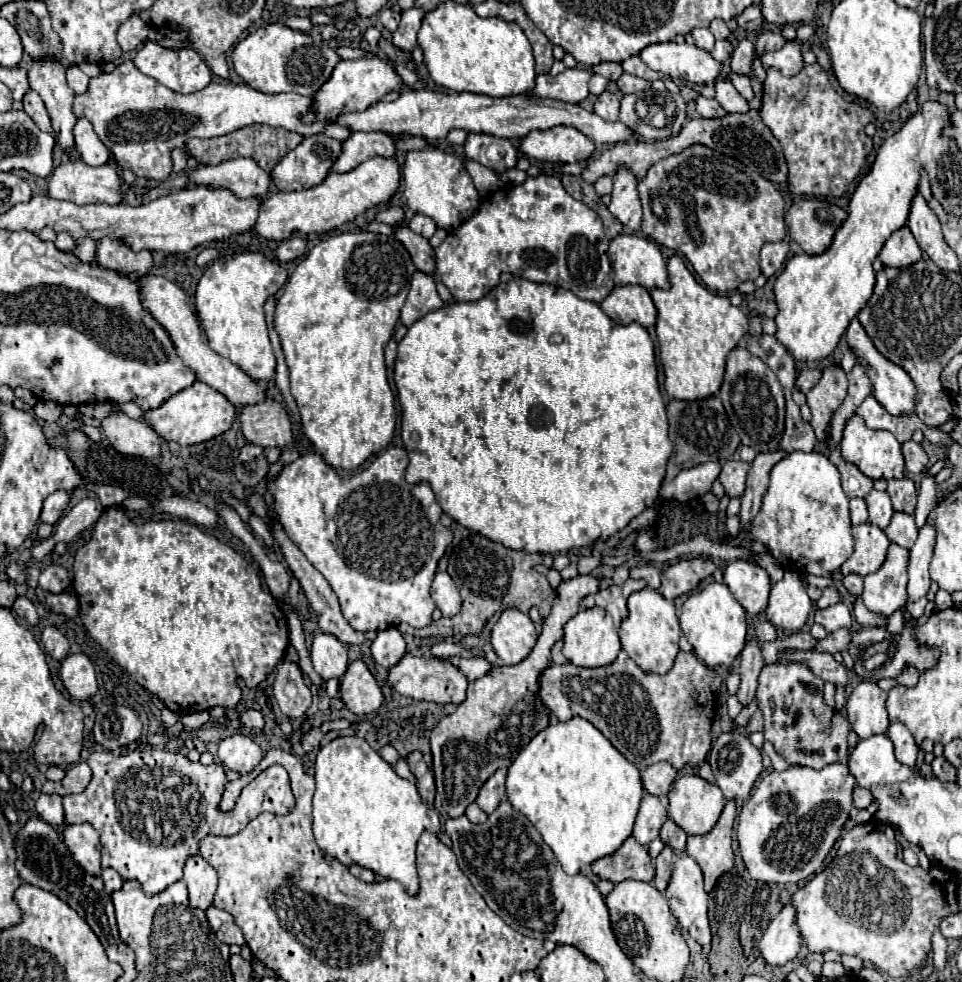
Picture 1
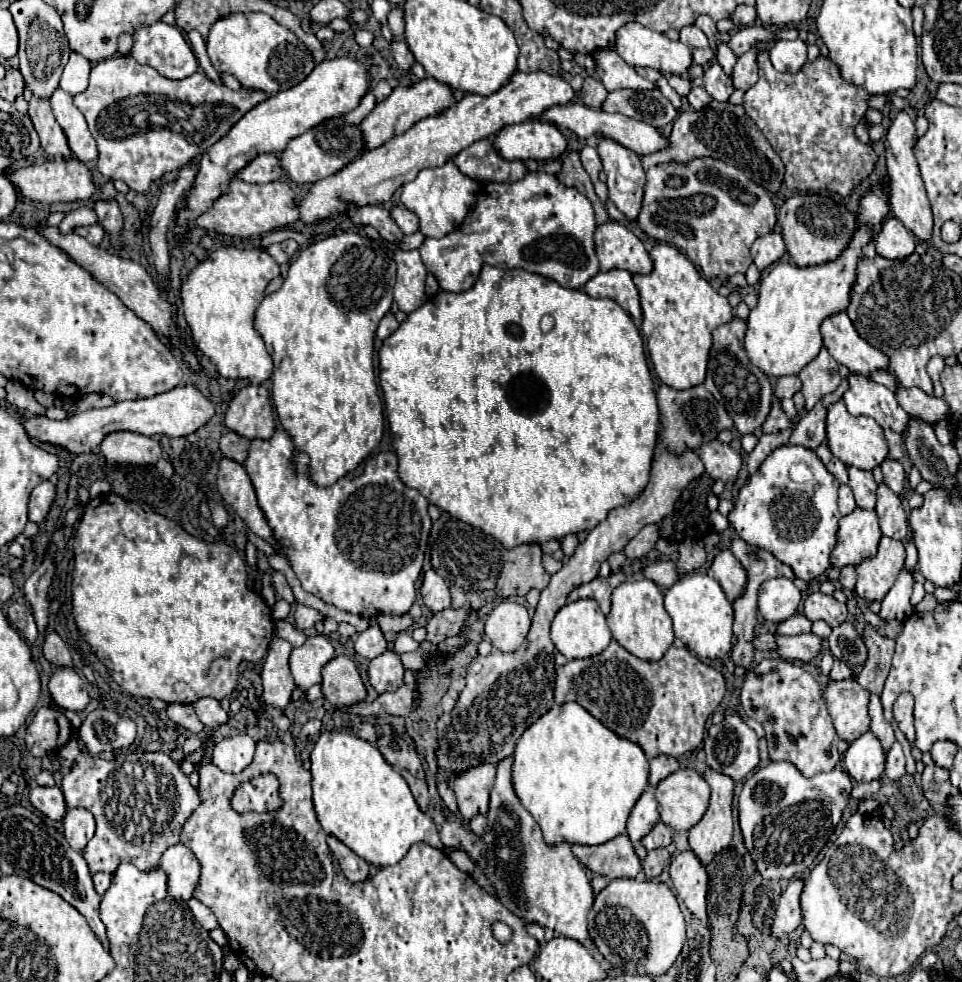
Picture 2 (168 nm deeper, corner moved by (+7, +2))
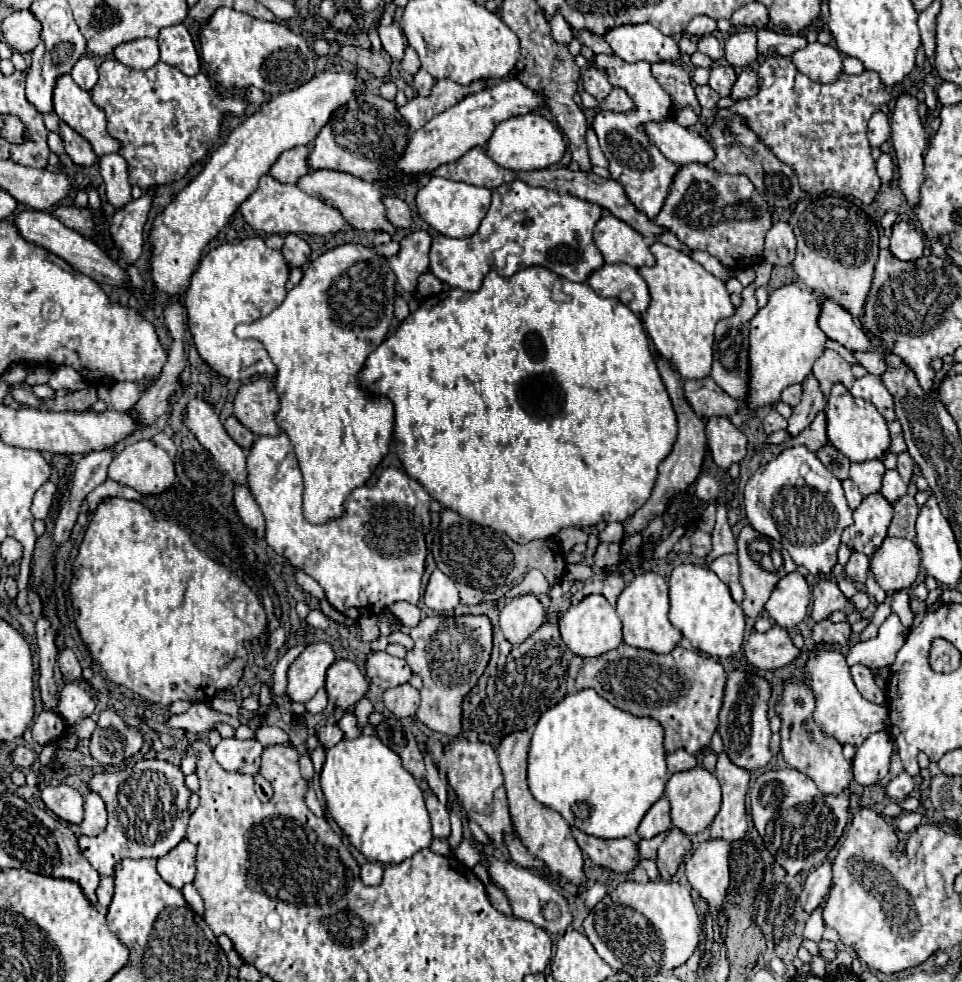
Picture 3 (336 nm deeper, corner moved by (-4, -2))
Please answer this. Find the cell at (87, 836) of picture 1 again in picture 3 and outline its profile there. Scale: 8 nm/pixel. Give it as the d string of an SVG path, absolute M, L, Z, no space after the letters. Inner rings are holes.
M90 791L84 797L84 821L80 825L80 833L88 835L88 837L96 837L106 829L106 805L100 799L100 795L96 795L94 791Z

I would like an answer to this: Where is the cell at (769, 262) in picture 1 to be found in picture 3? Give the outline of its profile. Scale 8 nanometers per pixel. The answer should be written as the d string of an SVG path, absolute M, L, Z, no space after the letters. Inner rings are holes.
M778 221L766 233L764 261L770 265L790 265L796 255L796 237L786 221Z

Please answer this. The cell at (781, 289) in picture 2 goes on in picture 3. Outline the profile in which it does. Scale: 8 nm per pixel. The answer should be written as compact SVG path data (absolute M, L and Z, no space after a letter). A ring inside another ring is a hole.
M794 283L784 285L776 289L770 295L768 303L762 309L758 309L758 313L750 319L748 403L744 403L732 417L732 423L736 427L740 427L758 409L774 405L782 389L786 389L792 383L802 383L810 375L814 361L824 353L824 341L826 341L826 335L818 327L818 313L822 299L824 297L800 289Z

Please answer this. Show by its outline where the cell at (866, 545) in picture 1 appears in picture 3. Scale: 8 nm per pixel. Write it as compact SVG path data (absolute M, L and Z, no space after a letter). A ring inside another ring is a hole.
M868 495L862 499L860 507L854 509L854 523L844 529L842 541L852 549L868 557L882 545L886 539L888 525L892 521L892 505L884 495Z

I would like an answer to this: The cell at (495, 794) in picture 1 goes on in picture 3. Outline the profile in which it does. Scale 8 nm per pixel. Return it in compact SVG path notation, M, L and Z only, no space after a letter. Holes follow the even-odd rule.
M452 739L444 745L444 755L440 759L442 769L446 769L448 785L456 793L460 805L468 813L470 821L476 821L482 831L492 839L492 843L504 843L504 835L516 835L508 811L506 789L502 781L502 771L498 767L498 755L492 745L468 739Z

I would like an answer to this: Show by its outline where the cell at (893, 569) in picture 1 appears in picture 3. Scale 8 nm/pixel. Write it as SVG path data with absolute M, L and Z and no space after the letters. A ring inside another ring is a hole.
M890 537L872 557L872 573L884 591L912 587L920 569L920 549L914 541Z

